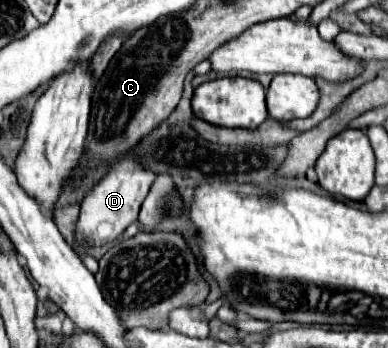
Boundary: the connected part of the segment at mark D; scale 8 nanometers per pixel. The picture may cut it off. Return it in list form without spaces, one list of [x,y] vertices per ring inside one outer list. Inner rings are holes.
[[[125,159],[117,165],[113,165],[111,173],[107,173],[107,177],[103,177],[103,181],[97,183],[95,189],[91,189],[87,193],[87,197],[81,201],[81,215],[79,215],[77,227],[75,227],[75,239],[77,239],[75,253],[79,255],[79,259],[91,273],[97,271],[97,259],[89,253],[89,249],[115,241],[131,223],[137,221],[141,203],[147,197],[153,181],[155,181],[155,177],[151,171],[145,171],[133,159]]]

